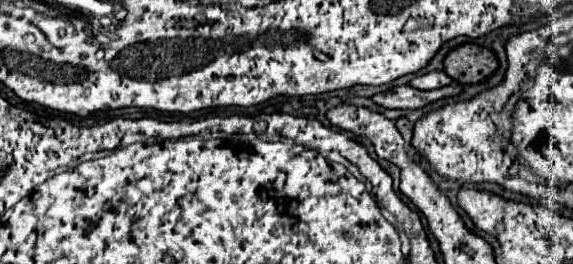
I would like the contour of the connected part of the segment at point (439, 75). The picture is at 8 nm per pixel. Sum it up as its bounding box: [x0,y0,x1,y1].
[410,71,452,91]

